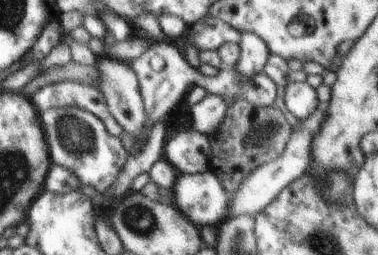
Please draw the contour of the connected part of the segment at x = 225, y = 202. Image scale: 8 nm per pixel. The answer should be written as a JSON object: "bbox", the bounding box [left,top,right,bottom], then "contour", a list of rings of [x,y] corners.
{"bbox":[172,169,231,227],"contour":[[[209,169],[204,173],[183,174],[174,181],[172,187],[172,198],[174,205],[191,222],[196,225],[218,227],[228,218],[228,207],[231,205],[231,194],[229,194],[216,175]]]}

